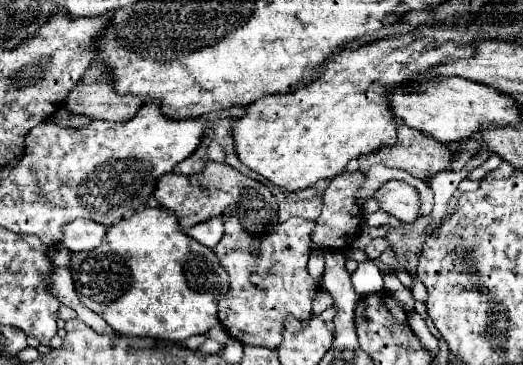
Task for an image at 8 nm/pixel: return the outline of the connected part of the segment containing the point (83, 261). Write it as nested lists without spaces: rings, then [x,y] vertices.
[[[149,207],[115,223],[97,249],[73,253],[69,267],[79,299],[119,335],[175,343],[219,323],[217,301],[229,283],[215,251],[181,233],[175,213],[165,207]]]

